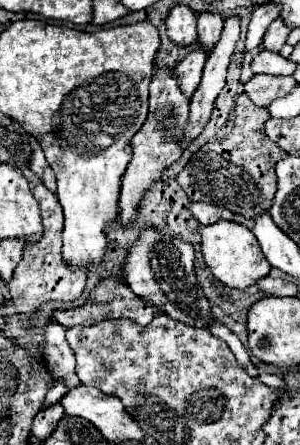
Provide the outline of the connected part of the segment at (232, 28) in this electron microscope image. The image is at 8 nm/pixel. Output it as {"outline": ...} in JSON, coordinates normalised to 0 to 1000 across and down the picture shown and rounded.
{"outline":[[[760,38],[747,47],[740,88],[693,124],[673,182],[633,222],[633,263],[620,276],[620,312],[607,312],[607,335],[627,335],[627,326],[667,303],[667,294],[693,276],[713,245],[713,227],[753,191],[753,155],[793,83],[800,83],[793,38]]]}

